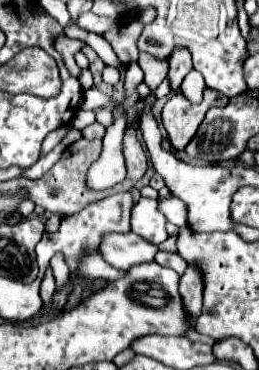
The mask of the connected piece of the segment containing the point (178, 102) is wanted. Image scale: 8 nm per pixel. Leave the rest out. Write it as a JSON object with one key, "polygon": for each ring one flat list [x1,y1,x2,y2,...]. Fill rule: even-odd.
{"polygon":[[205,88,203,92,203,100,199,104,191,102,185,98,185,94,181,90,177,90,165,104,163,108,163,126,169,134,171,144,177,150,183,150,189,140,195,136,199,124,203,122,205,114,209,108,213,106,225,106,227,104,227,96,219,94,217,90]]}

